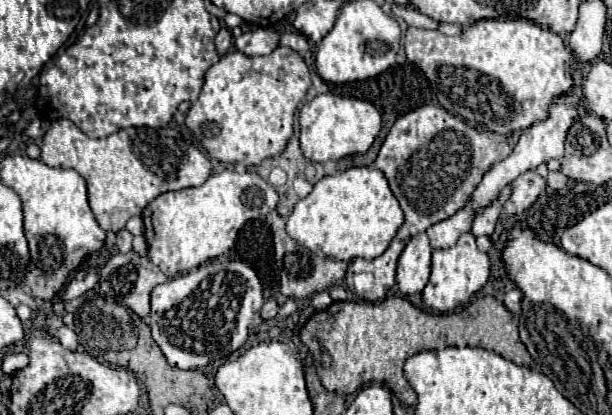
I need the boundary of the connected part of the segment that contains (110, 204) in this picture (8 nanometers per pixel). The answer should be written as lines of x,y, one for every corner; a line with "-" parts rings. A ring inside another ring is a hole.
62,118
52,122
44,136
40,160
54,168
74,168
88,184
88,202
102,230
120,232
132,216
140,216
156,196
200,186
212,174
208,158
172,128
126,128
106,138
88,138
80,128

